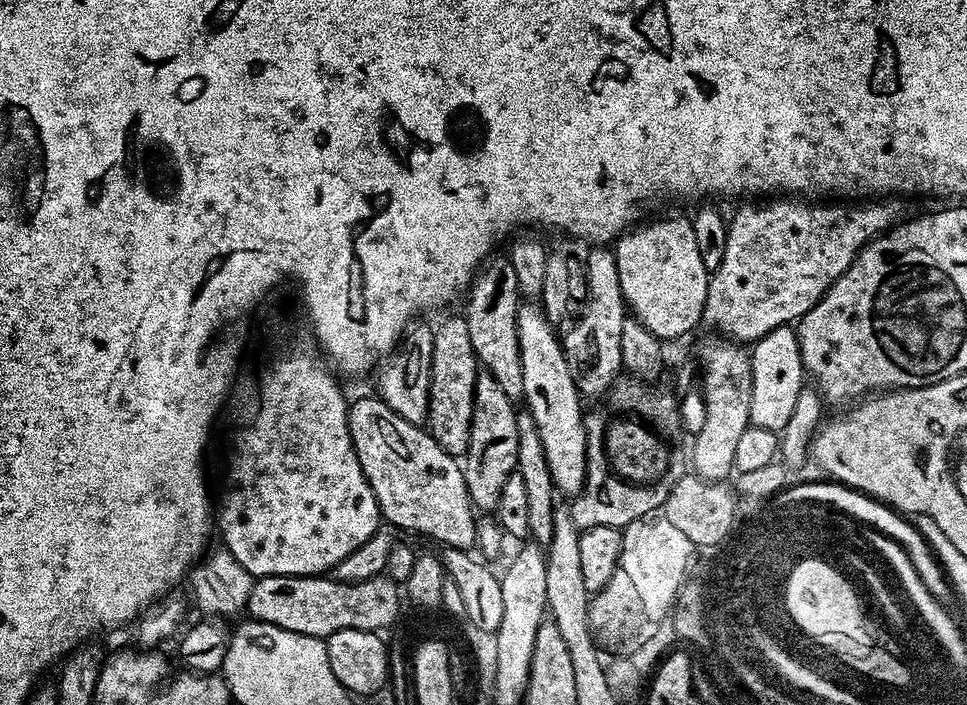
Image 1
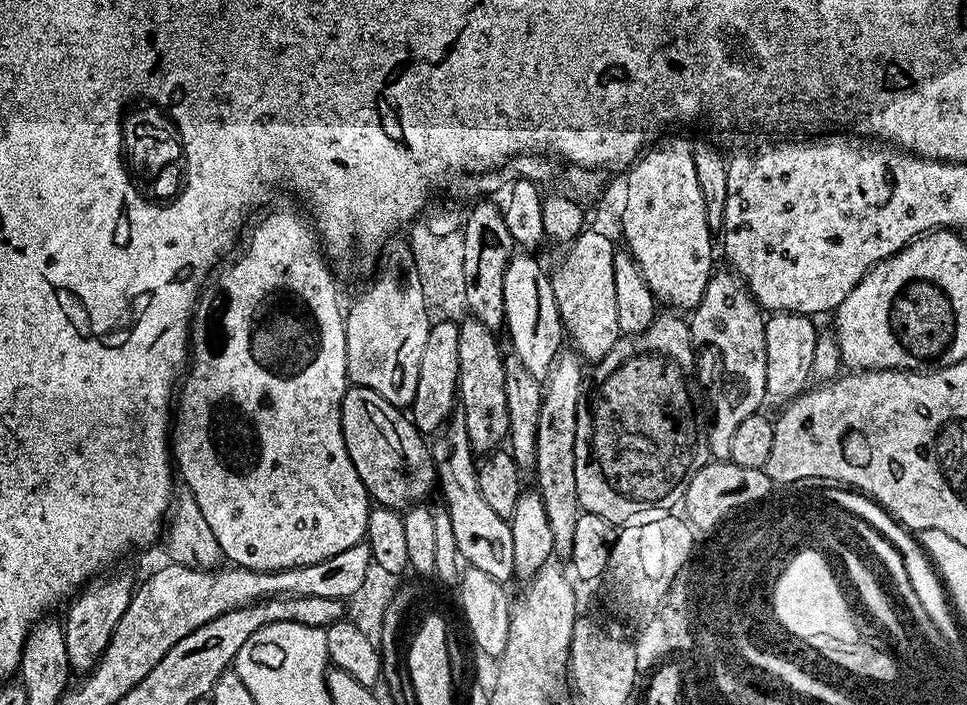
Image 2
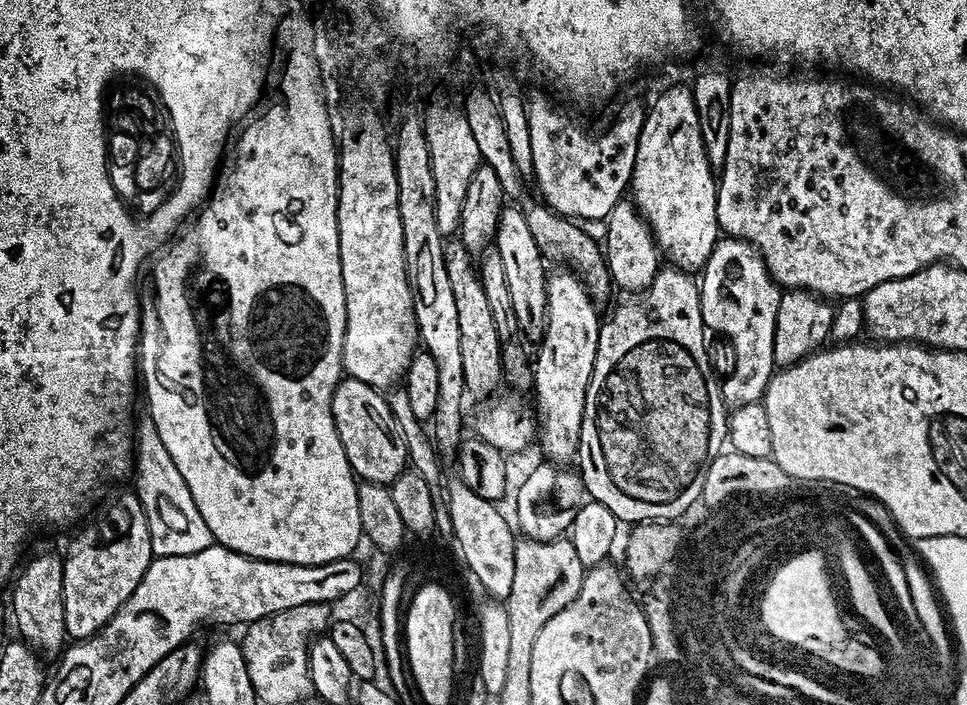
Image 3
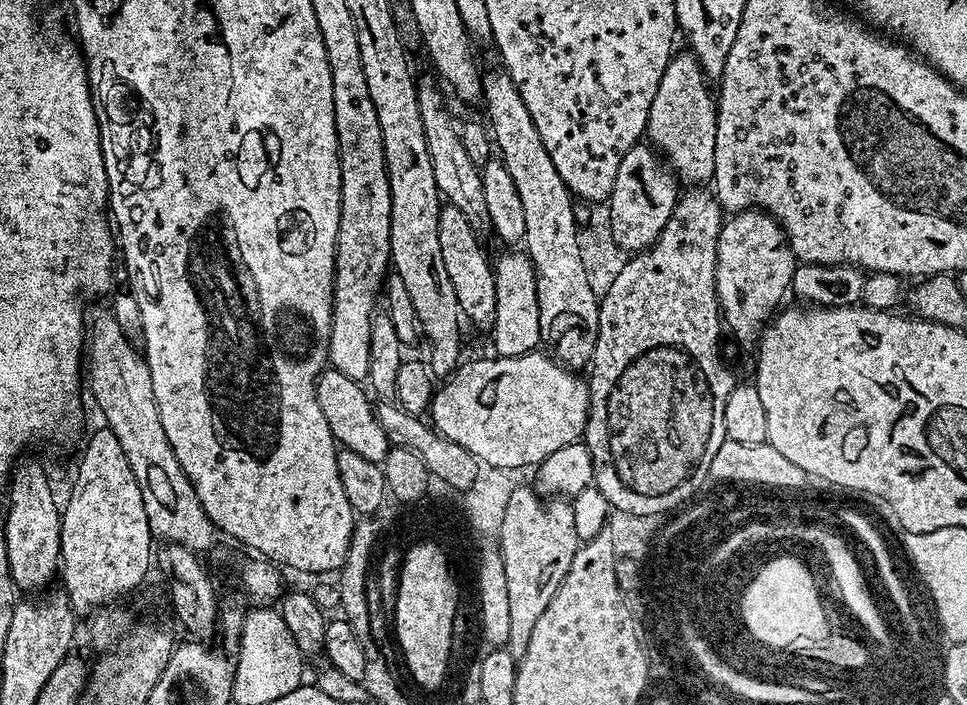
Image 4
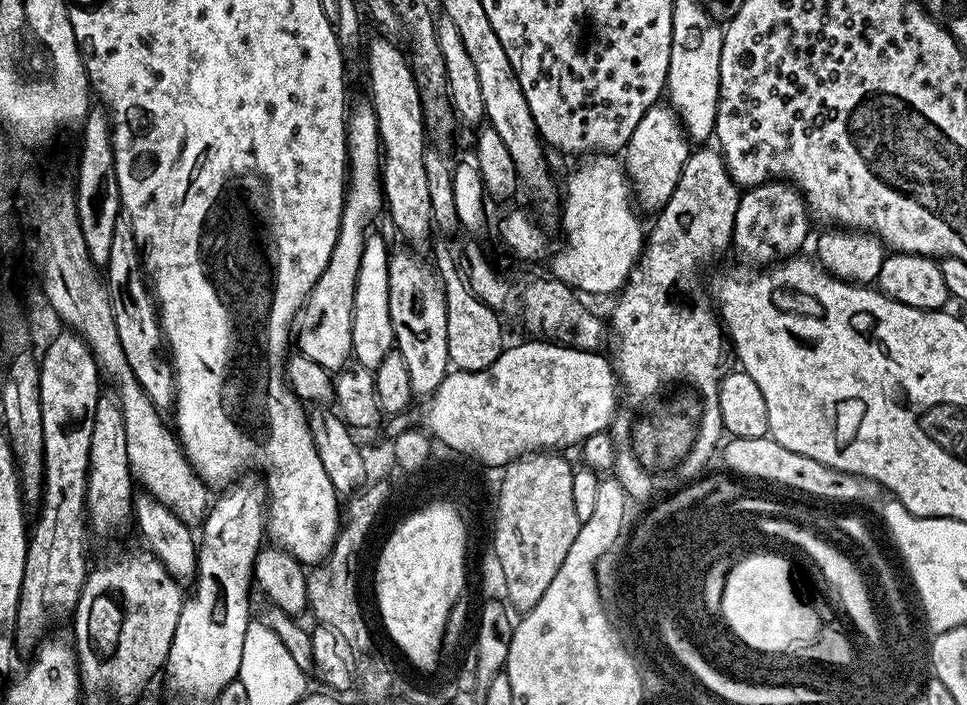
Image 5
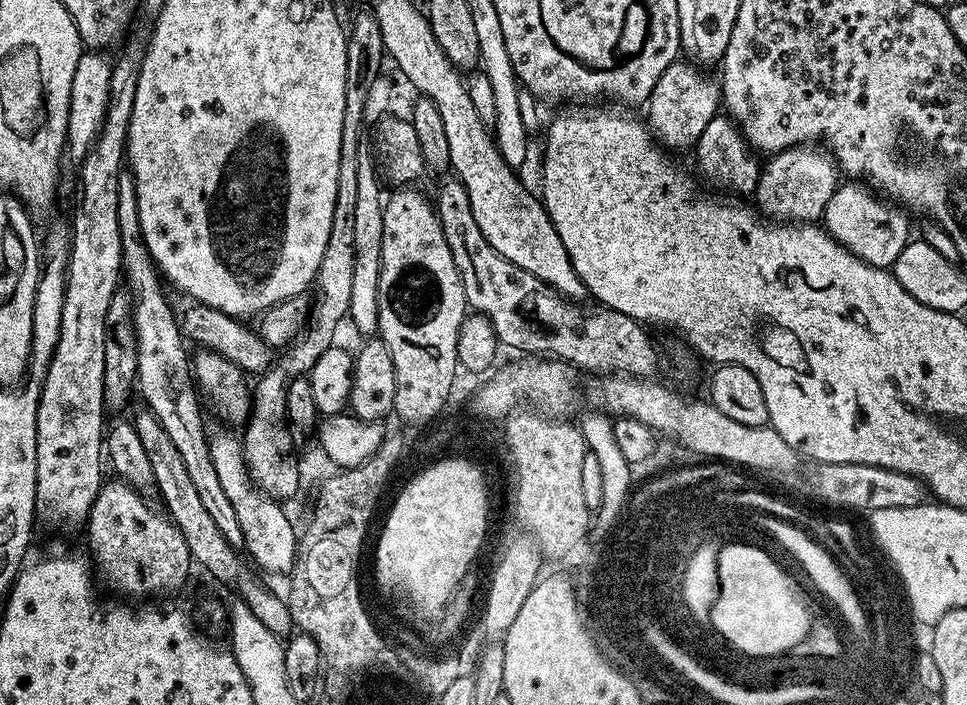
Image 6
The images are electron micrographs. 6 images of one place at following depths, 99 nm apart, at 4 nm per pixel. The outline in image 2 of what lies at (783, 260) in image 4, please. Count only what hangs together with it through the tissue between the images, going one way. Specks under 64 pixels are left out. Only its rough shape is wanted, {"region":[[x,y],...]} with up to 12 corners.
{"region":[[731,270],[691,309],[692,339],[724,381],[708,451],[730,457],[738,426],[766,404],[762,311]]}

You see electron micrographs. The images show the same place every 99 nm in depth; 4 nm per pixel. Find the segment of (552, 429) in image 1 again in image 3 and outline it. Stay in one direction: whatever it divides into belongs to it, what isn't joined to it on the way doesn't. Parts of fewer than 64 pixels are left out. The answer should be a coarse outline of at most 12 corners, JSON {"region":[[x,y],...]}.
{"region":[[505,206],[494,241],[523,339],[544,337],[546,260],[526,212]]}

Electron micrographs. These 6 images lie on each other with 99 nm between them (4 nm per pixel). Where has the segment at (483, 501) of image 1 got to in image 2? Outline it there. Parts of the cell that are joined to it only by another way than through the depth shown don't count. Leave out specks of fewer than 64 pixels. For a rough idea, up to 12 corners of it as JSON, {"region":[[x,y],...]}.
{"region":[[459,321],[458,404],[472,451],[507,441],[505,353]]}

